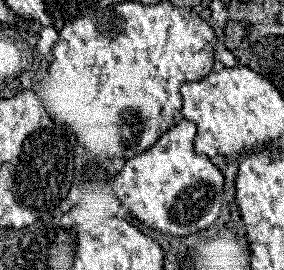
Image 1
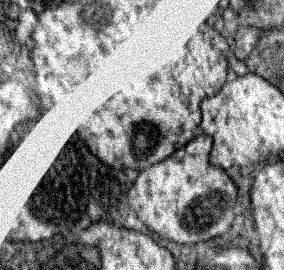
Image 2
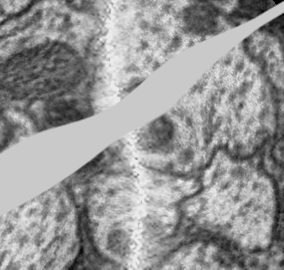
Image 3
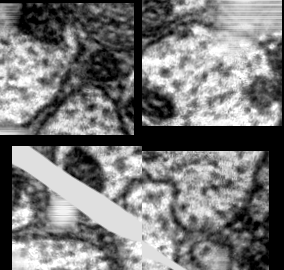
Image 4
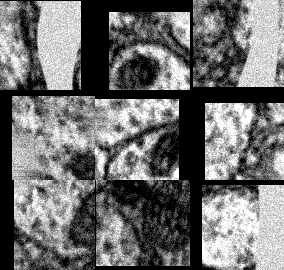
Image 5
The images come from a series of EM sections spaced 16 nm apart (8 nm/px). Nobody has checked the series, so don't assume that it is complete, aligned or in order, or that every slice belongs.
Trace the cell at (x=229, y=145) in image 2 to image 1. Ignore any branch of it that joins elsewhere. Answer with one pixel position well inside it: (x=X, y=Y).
(x=234, y=109)

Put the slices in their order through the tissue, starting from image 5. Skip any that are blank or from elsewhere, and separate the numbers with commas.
5, 4, 3, 2, 1

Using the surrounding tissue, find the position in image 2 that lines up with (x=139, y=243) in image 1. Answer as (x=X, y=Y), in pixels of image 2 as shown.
(x=153, y=254)

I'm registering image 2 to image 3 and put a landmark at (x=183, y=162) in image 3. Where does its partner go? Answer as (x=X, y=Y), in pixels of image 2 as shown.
(x=181, y=135)

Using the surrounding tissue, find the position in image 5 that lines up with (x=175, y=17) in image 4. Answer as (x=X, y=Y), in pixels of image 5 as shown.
(x=158, y=255)

